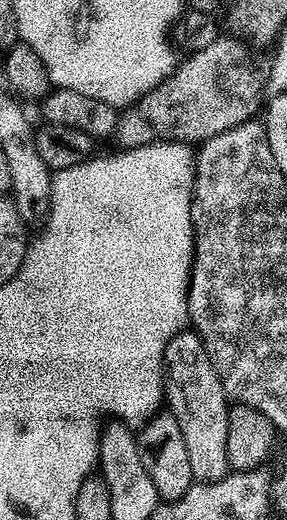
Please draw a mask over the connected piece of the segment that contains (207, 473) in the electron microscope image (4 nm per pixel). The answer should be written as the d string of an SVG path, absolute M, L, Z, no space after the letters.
M185 330L170 338L164 351L164 367L166 408L175 416L178 426L182 426L193 481L197 484L218 482L230 471L226 458L226 422L230 401L222 390L220 375L206 354L202 338L195 330Z

